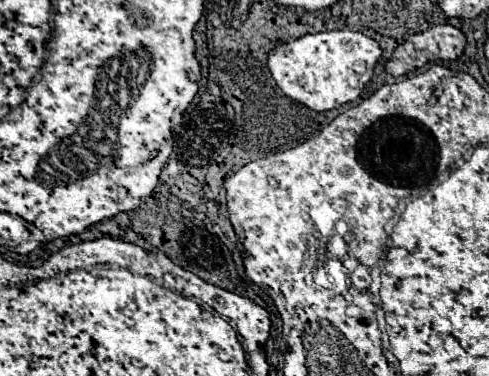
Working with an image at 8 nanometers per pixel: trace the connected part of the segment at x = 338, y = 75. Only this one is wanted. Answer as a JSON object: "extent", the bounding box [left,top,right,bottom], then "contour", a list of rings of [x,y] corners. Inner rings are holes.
{"extent":[268,28,382,112],"contour":[[[346,28],[306,34],[302,38],[276,46],[268,54],[268,68],[286,96],[316,112],[322,112],[356,100],[364,84],[372,78],[374,66],[380,56],[382,50],[376,40]]]}

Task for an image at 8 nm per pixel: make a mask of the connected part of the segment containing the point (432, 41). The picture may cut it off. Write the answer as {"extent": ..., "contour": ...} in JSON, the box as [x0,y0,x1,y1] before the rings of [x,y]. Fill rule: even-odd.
{"extent":[384,24,466,76],"contour":[[[438,24],[410,36],[410,40],[396,46],[384,68],[392,76],[406,76],[416,68],[424,68],[428,62],[456,60],[464,52],[464,46],[466,38],[458,28],[450,24]]]}

